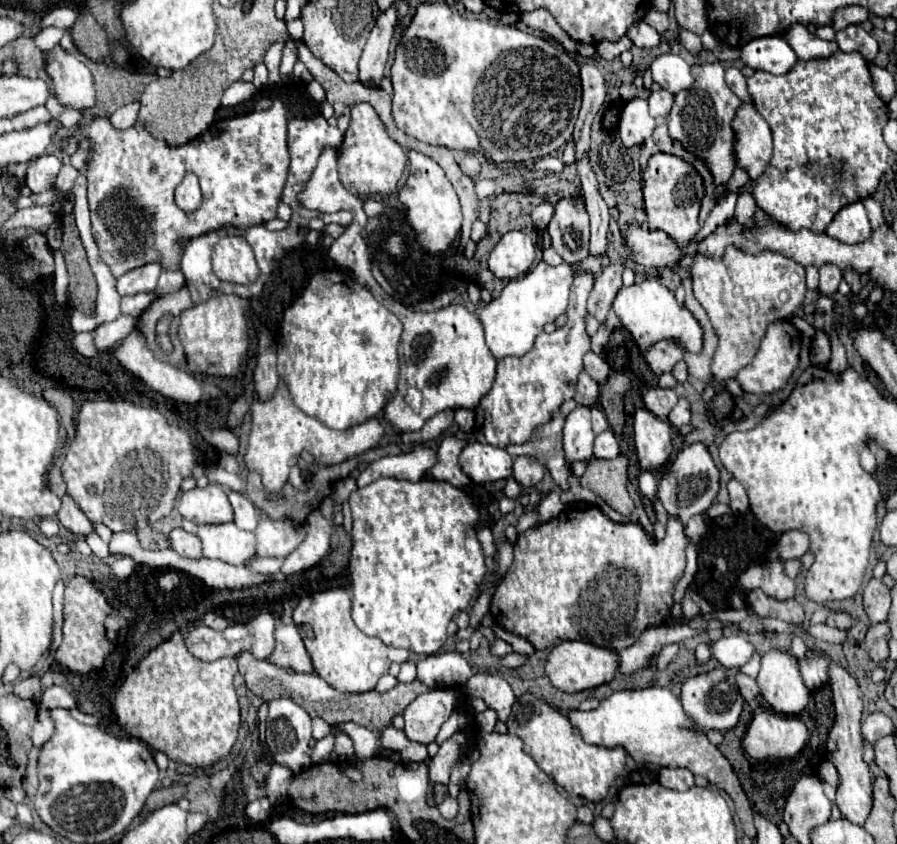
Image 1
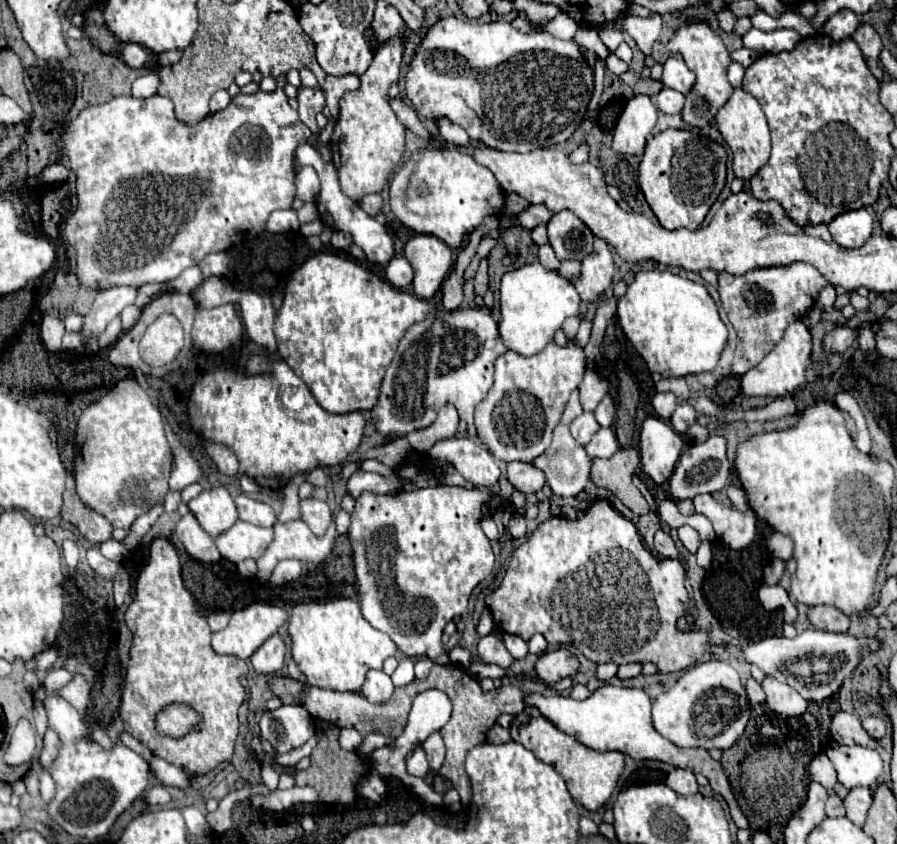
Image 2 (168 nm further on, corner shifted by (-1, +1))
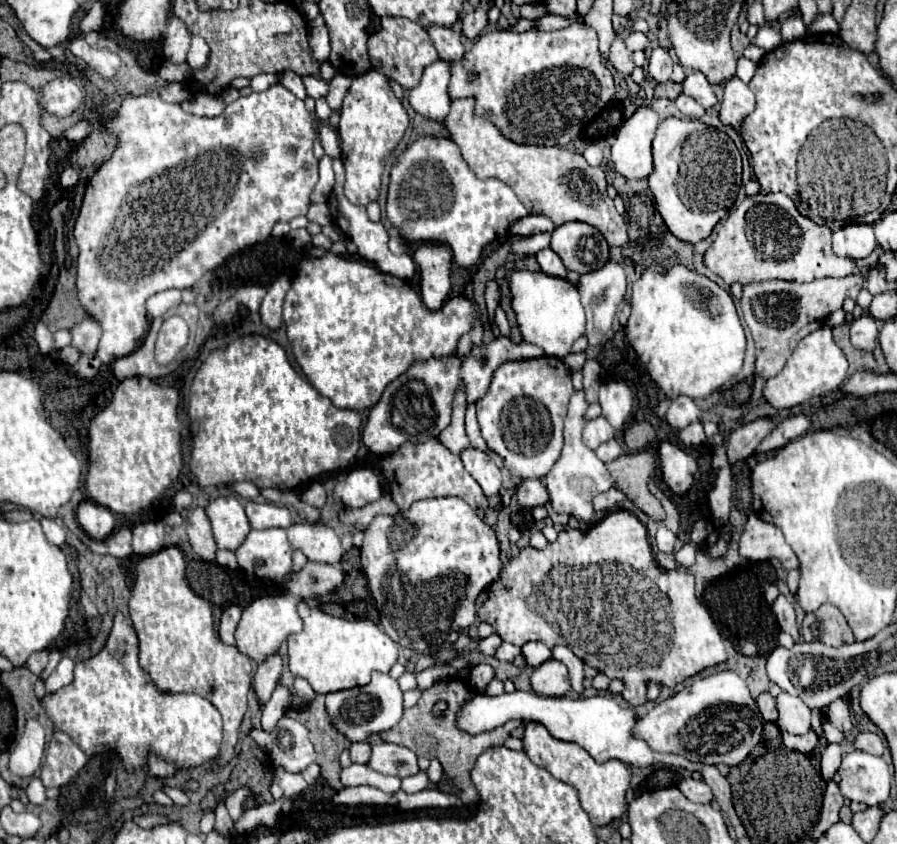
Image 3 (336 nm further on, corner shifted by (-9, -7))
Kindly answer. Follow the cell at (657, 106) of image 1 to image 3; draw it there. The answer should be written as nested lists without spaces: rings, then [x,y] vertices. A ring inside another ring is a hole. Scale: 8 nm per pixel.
[[[679,94],[677,100],[675,100],[675,106],[689,118],[701,118],[705,114],[705,108],[701,108],[691,96],[687,94]]]

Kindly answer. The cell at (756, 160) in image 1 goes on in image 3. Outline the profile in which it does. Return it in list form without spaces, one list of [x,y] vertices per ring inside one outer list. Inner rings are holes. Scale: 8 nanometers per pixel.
[[[739,78],[725,82],[725,94],[723,94],[721,108],[719,108],[719,120],[725,126],[731,126],[733,130],[741,132],[745,118],[753,110],[755,110],[755,96],[749,90],[749,86],[743,84]]]

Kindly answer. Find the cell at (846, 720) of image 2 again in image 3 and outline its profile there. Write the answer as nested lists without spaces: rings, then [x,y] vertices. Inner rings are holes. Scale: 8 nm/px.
[[[835,700],[833,704],[827,706],[827,718],[829,722],[839,728],[843,734],[851,734],[853,732],[853,720],[851,720],[851,712],[847,708],[845,700]]]

